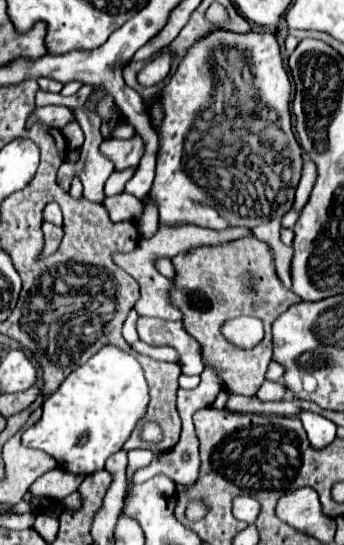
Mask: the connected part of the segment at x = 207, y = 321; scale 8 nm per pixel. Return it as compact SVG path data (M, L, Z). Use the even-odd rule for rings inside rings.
M243 237L225 245L199 247L189 253L179 253L171 259L171 263L175 267L175 279L169 303L181 311L181 321L187 333L197 337L203 345L205 365L215 367L215 371L223 375L227 391L253 397L265 381L265 371L271 363L271 323L277 315L301 299L281 285L275 275L269 247L255 237ZM239 315L253 315L265 325L263 341L249 351L231 345L219 331L227 319Z

